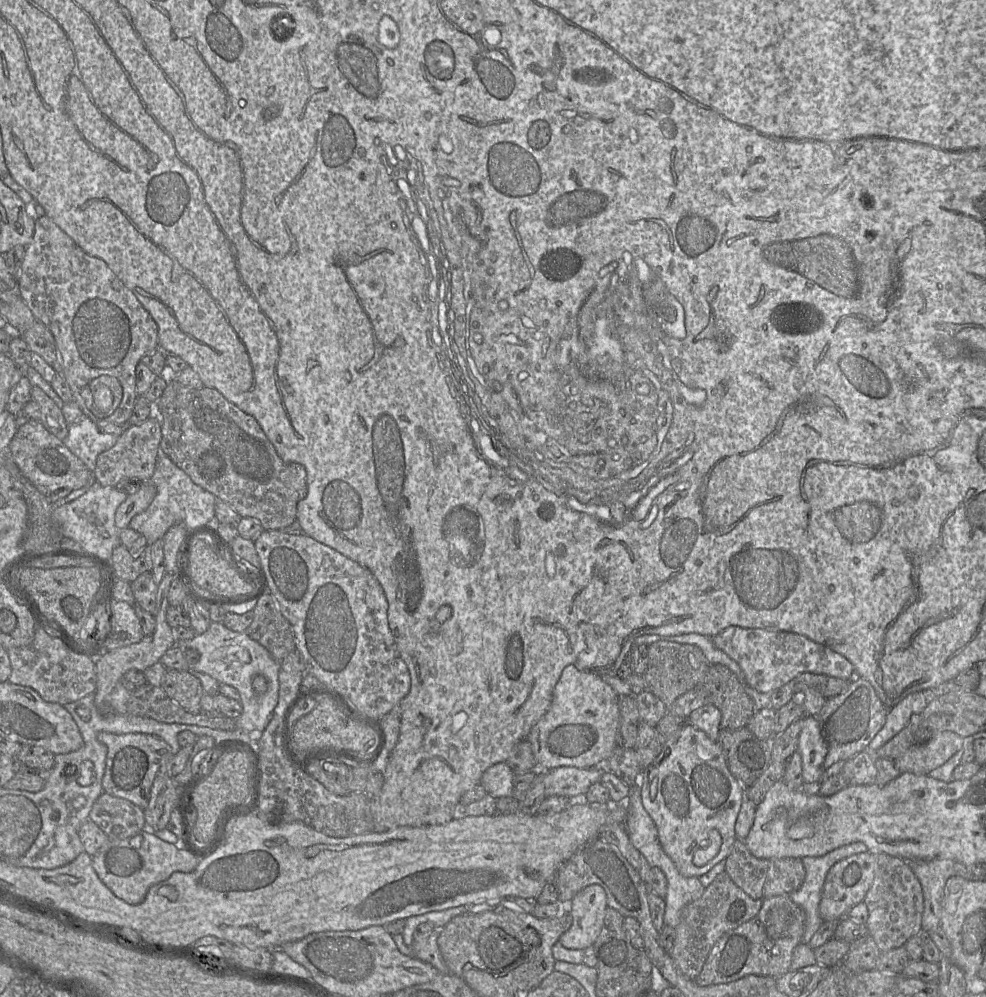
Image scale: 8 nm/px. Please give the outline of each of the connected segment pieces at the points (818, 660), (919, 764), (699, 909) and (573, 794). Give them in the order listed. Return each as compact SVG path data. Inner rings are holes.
M730 626L712 637L712 639L714 645L718 649L722 650L739 664L745 674L748 684L762 693L772 693L791 681L796 682L795 679L806 672L824 674L845 680L852 680L855 677L854 666L846 657L801 634L785 631L768 631L760 628Z
M939 732L927 742L908 749L894 763L901 773L929 775L957 753L962 745L963 738L955 732Z
M724 871L705 888L703 895L688 904L681 912L681 921L675 928L676 939L670 955L681 973L690 980L700 974L714 944L728 931L754 918L762 900L756 900L739 888Z
M561 766L546 771L544 777L545 791L548 796L558 795L570 798L570 805L585 796L589 787L601 780L601 768L577 768Z

